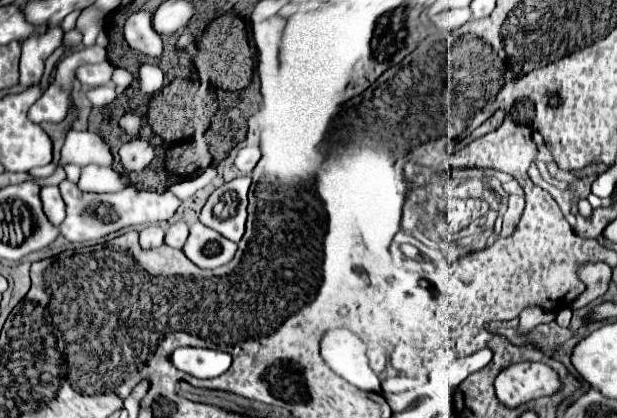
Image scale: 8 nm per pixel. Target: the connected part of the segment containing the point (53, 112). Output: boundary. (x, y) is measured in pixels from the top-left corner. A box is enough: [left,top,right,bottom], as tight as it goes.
[28,45,106,123]

